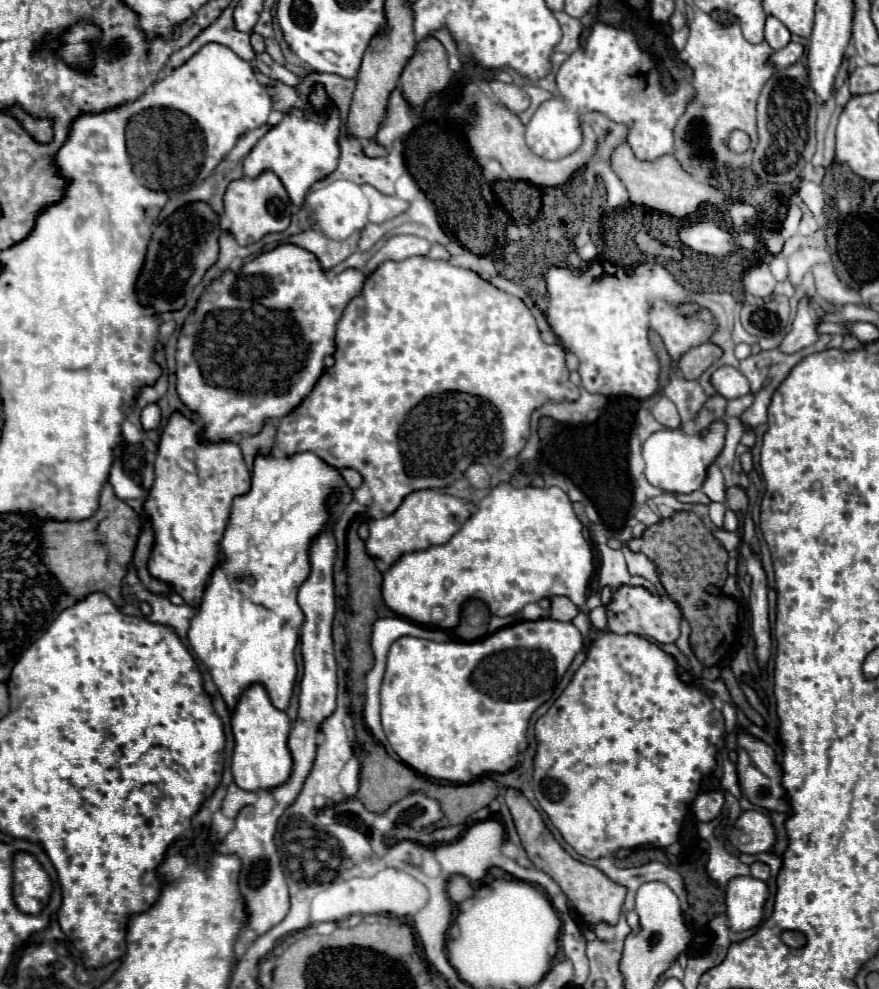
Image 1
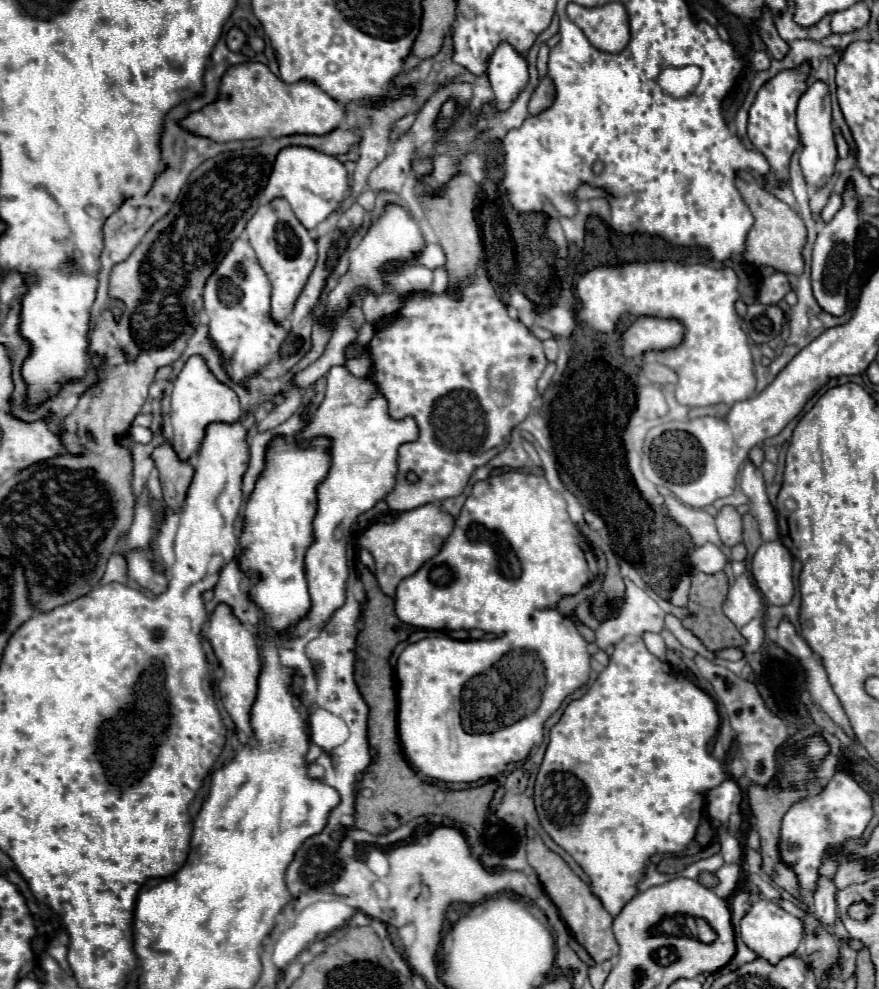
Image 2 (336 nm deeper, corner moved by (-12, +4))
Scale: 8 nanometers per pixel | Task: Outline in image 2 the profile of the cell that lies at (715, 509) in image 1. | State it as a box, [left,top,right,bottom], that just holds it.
[690,544,726,574]

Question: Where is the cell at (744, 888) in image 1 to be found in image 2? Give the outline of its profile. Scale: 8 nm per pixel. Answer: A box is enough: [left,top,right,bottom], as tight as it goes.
[740,898,804,964]

